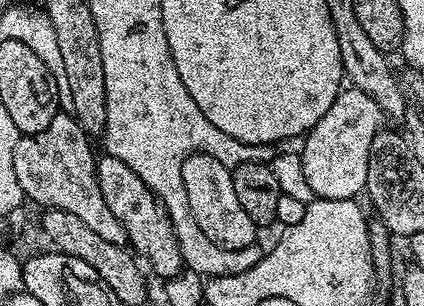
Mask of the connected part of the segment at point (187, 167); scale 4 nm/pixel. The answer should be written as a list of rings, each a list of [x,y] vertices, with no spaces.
[[[195,152],[182,162],[182,186],[186,190],[186,202],[190,202],[190,214],[198,222],[198,230],[206,234],[209,245],[226,252],[242,252],[253,247],[258,225],[250,222],[250,214],[242,210],[238,194],[234,191],[232,169],[218,158],[205,152]]]

